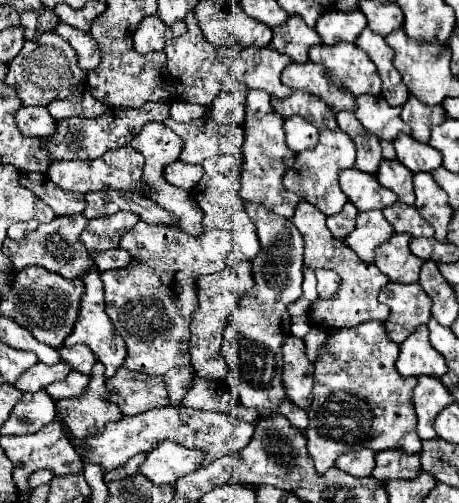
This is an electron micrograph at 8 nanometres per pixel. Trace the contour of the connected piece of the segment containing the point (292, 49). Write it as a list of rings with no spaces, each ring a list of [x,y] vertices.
[[[288,16],[280,26],[274,26],[274,38],[270,42],[272,50],[288,54],[294,62],[308,62],[308,50],[320,44],[314,28],[308,28],[300,16]]]

